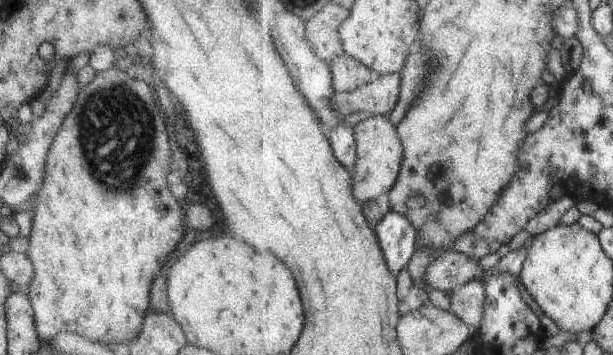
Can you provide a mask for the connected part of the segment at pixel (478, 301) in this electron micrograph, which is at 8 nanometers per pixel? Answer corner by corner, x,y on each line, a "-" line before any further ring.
476,278
454,289
450,296
450,310
458,315
473,331
480,326
486,302
486,289
482,280

